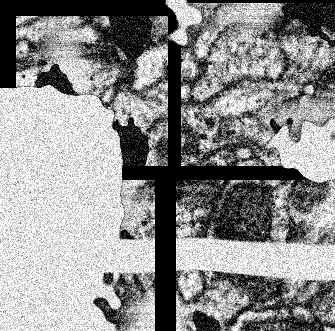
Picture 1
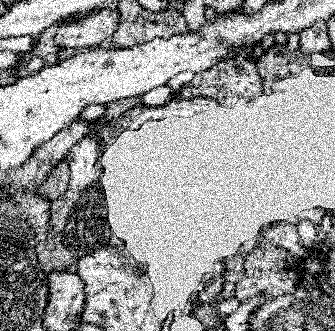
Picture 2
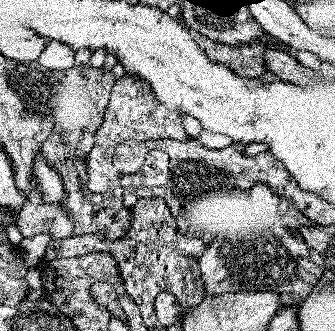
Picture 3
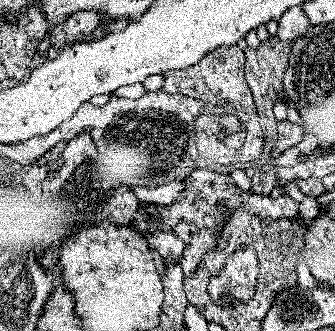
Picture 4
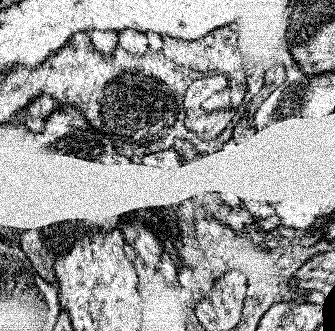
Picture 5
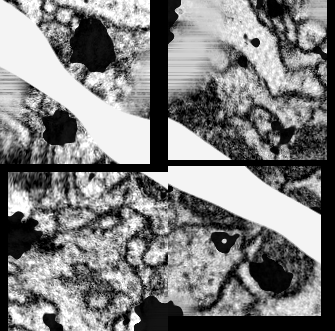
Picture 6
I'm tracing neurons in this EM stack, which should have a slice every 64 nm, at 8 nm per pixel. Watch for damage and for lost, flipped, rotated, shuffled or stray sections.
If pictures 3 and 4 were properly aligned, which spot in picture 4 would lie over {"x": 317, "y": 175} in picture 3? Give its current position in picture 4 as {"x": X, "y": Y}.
{"x": 38, "y": 125}

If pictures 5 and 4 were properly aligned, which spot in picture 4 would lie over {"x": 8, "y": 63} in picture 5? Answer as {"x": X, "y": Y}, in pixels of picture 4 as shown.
{"x": 21, "y": 132}

